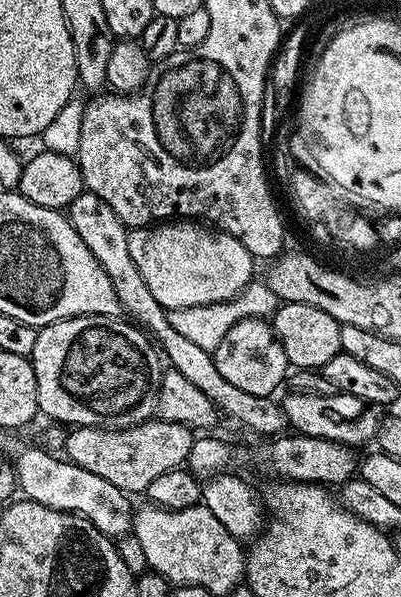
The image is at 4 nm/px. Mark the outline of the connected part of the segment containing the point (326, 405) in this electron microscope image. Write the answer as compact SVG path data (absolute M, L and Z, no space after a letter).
M298 391L287 399L283 398L281 405L287 424L299 435L345 443L355 449L361 448L361 443L366 443L369 439L379 438L384 415L383 412L378 412L381 410L377 406L365 403L360 397L341 393L329 394L309 395L306 391Z

